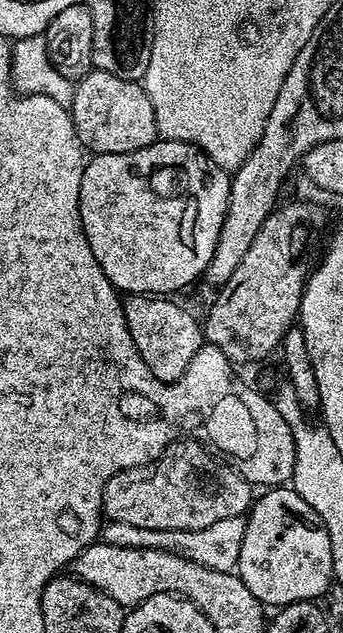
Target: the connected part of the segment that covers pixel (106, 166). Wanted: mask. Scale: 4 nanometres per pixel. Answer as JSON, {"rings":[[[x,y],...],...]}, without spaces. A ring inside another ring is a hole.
{"rings":[[[159,138],[144,149],[136,149],[128,153],[94,155],[87,162],[80,181],[80,217],[84,225],[84,233],[88,237],[90,253],[96,257],[98,262],[98,270],[104,273],[104,277],[108,277],[108,281],[114,286],[115,291],[127,293],[129,296],[166,297],[172,293],[169,291],[182,291],[189,283],[196,282],[198,278],[201,280],[207,269],[210,268],[212,257],[216,253],[216,245],[220,241],[220,229],[226,220],[226,210],[230,200],[230,180],[231,176],[228,172],[220,169],[220,165],[216,165],[216,161],[208,158],[198,147],[175,139]]]}

